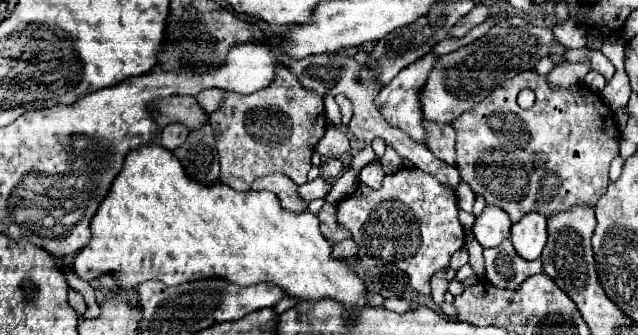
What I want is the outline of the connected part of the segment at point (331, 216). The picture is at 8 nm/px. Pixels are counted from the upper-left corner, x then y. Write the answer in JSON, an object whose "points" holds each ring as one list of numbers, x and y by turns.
{"points":[[326,202,324,208,322,208,322,212,318,214,318,218,320,218,320,230,322,230,322,234,324,234,332,244,342,242,342,240,346,240,346,238,352,238,350,230,342,228,342,226,338,224,336,206,334,206,334,204,328,204,328,202]]}

